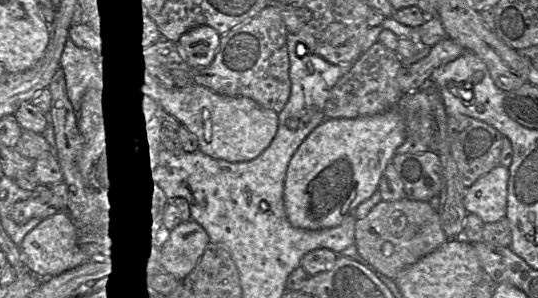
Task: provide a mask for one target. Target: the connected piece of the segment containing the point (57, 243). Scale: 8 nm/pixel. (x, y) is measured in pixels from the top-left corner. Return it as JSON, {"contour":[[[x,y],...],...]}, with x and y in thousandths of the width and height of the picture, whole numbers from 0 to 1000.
{"contour":[[[113,708],[80,735],[48,789],[37,832],[50,906],[80,940],[113,923],[164,883],[178,883],[147,832],[143,762],[125,708]]]}

